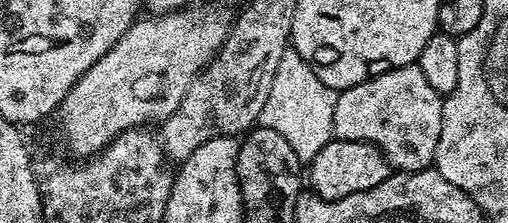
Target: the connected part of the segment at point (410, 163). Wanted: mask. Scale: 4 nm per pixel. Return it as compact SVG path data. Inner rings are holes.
M416 64L394 66L338 93L333 137L339 142L371 143L385 155L390 167L398 171L414 174L427 170L437 156L443 124L442 101L442 95L427 84L427 76Z

